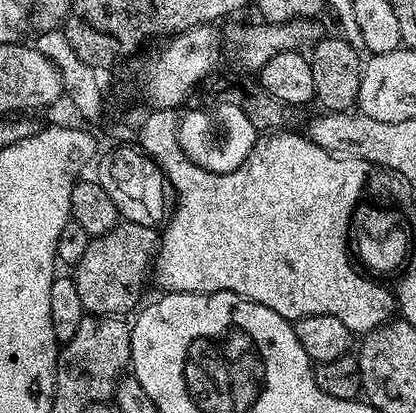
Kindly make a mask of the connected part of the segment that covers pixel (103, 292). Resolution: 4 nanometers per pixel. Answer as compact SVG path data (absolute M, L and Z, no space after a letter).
M123 220L117 222L110 232L95 235L89 241L82 260L78 260L74 268L74 281L78 296L82 299L82 308L92 316L131 315L141 305L144 273L147 270L149 273L159 244L160 234L157 227Z

